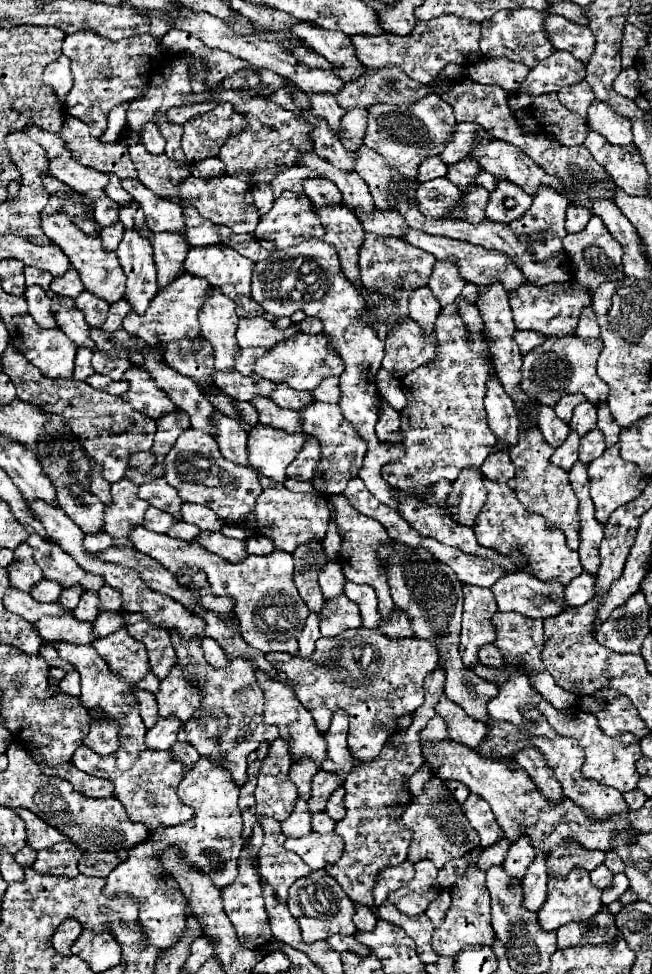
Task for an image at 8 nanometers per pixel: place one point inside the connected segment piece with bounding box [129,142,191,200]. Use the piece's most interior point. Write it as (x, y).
(159, 173)

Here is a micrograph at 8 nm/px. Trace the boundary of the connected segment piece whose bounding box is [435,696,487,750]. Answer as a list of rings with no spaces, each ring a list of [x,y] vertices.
[[[445,696],[439,698],[435,710],[445,720],[451,740],[467,744],[473,750],[481,746],[481,742],[485,740],[485,732],[487,732],[487,726],[483,722],[467,716],[463,712],[463,708],[459,708],[455,702],[447,700]]]

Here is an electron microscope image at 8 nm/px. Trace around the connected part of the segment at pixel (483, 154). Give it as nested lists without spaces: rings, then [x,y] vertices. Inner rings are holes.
[[[475,138],[477,148],[473,150],[471,158],[475,158],[483,170],[493,174],[499,180],[509,180],[515,186],[523,188],[531,196],[537,192],[539,184],[547,184],[557,192],[563,192],[563,184],[559,184],[557,176],[543,172],[531,158],[527,158],[519,148],[509,142],[493,140],[489,144],[481,144],[481,138]]]

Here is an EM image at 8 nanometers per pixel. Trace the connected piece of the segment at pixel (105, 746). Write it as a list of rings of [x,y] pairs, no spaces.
[[[91,720],[91,730],[83,740],[83,744],[99,752],[101,756],[107,756],[119,748],[117,730],[119,726],[115,724],[115,720]]]

